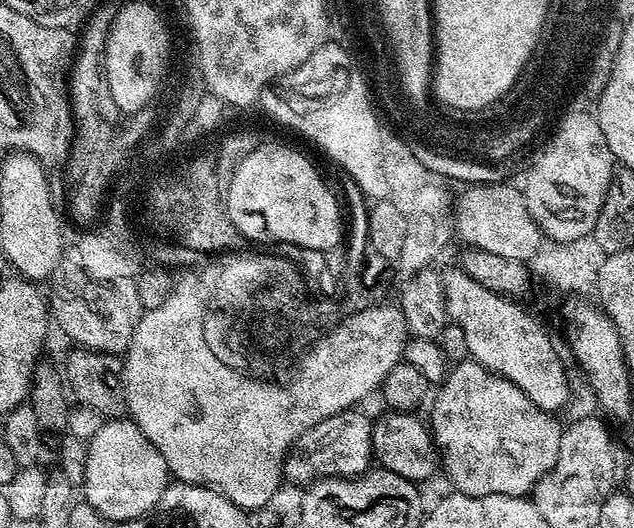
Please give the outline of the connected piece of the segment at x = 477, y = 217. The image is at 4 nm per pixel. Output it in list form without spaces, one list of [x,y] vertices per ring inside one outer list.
[[[504,180],[470,185],[463,190],[453,207],[456,237],[461,237],[466,247],[474,246],[483,252],[495,252],[495,256],[507,256],[507,260],[528,263],[529,257],[543,246],[543,235],[527,208],[524,193]]]

